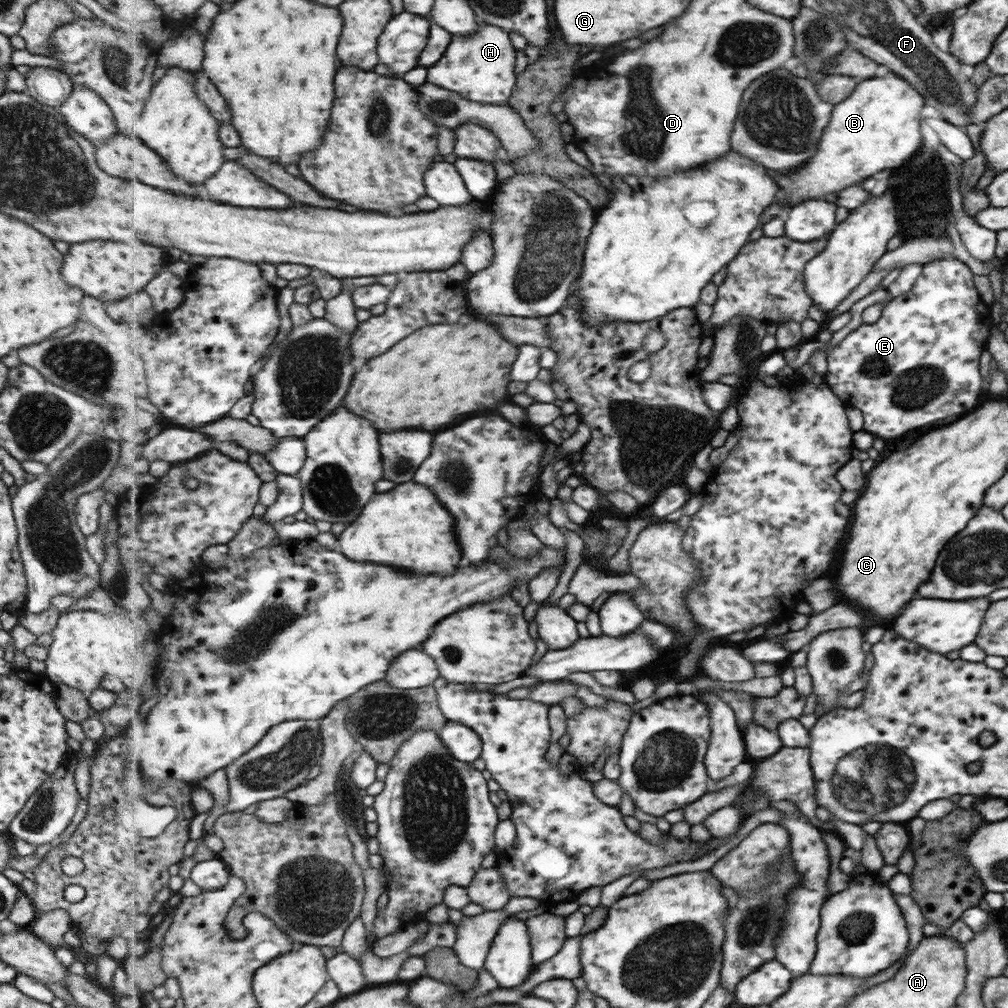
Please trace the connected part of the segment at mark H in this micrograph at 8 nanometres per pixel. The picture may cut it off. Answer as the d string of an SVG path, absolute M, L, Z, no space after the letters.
M481 22L473 36L455 36L447 54L428 68L428 82L461 94L463 98L487 104L509 105L518 75L515 75L517 50L500 26Z

